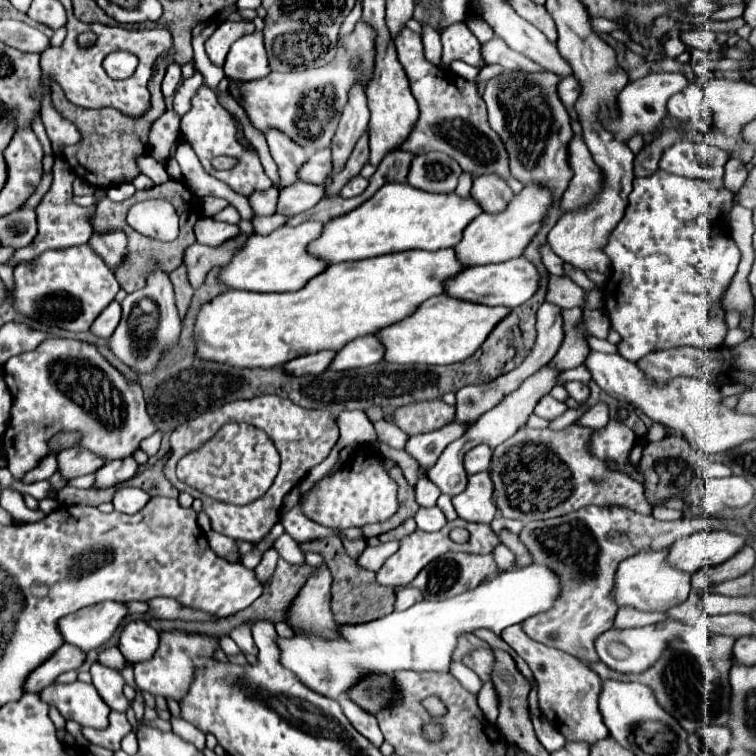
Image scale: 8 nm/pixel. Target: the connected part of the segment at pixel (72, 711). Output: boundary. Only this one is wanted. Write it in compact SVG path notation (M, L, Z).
M75 681L71 685L53 683L41 691L41 699L59 709L63 719L75 721L83 727L105 729L109 707L101 701L93 685Z

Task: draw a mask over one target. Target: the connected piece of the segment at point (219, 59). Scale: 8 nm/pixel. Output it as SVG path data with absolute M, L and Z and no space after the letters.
M239 21L239 23L221 23L213 35L205 41L205 53L207 57L211 59L213 65L219 65L223 67L225 63L225 57L233 45L233 41L237 41L239 37L243 35L249 35L255 31L255 25L253 23L245 23L245 21Z

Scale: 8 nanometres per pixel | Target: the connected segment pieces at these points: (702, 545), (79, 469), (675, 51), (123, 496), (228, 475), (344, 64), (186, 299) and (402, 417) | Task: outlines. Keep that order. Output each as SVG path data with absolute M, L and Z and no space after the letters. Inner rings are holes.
M699 531L681 541L675 541L669 551L669 563L673 567L695 573L697 569L707 569L721 565L721 561L731 559L745 545L745 537L731 531Z
M77 447L77 449L69 449L69 451L61 451L57 455L59 467L65 473L65 479L73 479L79 475L89 475L99 471L105 465L105 457L95 455L93 451L85 449L85 447Z
M675 39L665 41L663 47L665 47L665 53L667 53L669 59L675 59L675 57L679 57L683 51L687 51L687 45L685 45L683 41L675 41Z
M117 487L113 495L113 505L117 511L133 515L137 513L145 503L149 501L149 495L137 487Z
M229 423L177 463L177 477L217 501L247 505L271 487L277 469L279 453L261 429L249 423Z
M359 21L353 33L341 37L341 47L345 51L335 57L333 65L327 67L303 69L303 71L295 69L289 73L273 71L257 81L237 81L239 95L235 97L235 101L245 109L251 125L261 133L267 133L269 129L277 129L301 147L311 147L311 149L329 147L345 107L349 87L355 85L359 79L365 81L371 79L373 57L375 57L373 29L369 29L369 25ZM355 55L361 57L361 71L349 65L351 57Z
M181 265L179 269L175 269L171 275L169 275L171 283L173 283L173 293L175 293L175 305L179 309L179 315L181 315L181 321L185 319L185 313L191 305L191 299L193 299L193 289L185 277L185 265Z
M441 399L435 401L419 401L401 409L395 409L395 423L401 431L407 435L417 435L417 433L427 433L441 429L453 419L455 407L447 405Z

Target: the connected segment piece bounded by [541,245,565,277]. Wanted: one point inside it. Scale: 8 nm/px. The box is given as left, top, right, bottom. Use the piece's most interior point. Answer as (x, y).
(552, 262)

